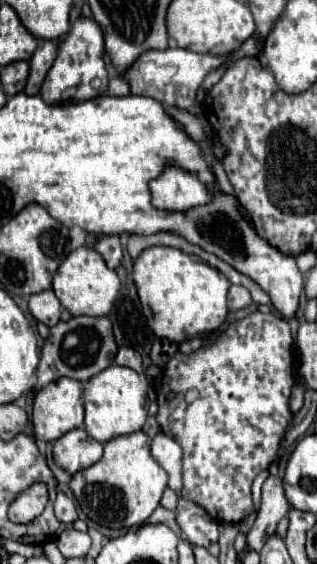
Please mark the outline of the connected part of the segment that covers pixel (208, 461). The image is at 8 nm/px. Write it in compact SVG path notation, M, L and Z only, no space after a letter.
M252 312L230 324L210 346L192 354L176 352L164 370L168 370L168 374L164 372L162 388L158 392L156 420L162 434L172 436L184 450L184 484L180 494L182 498L200 504L216 522L238 524L254 512L250 492L252 480L272 464L284 430L292 420L288 400L292 386L296 384L298 364L290 326L274 312Z

